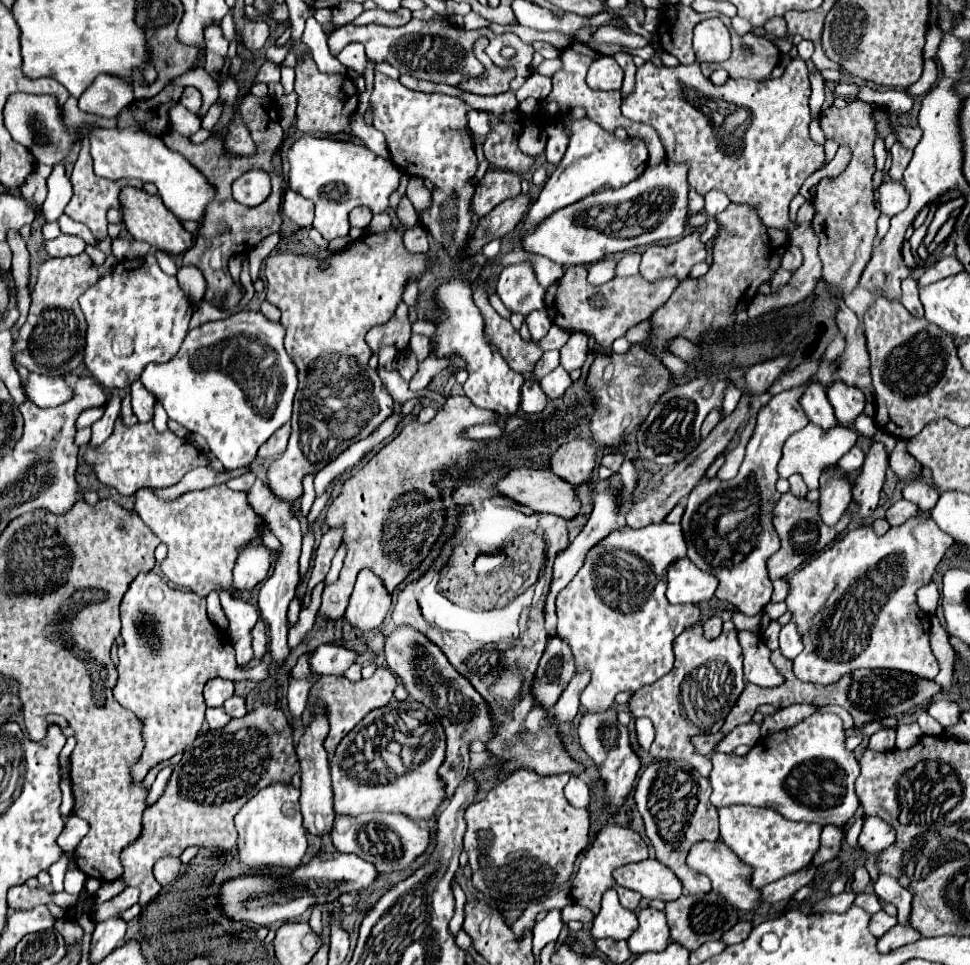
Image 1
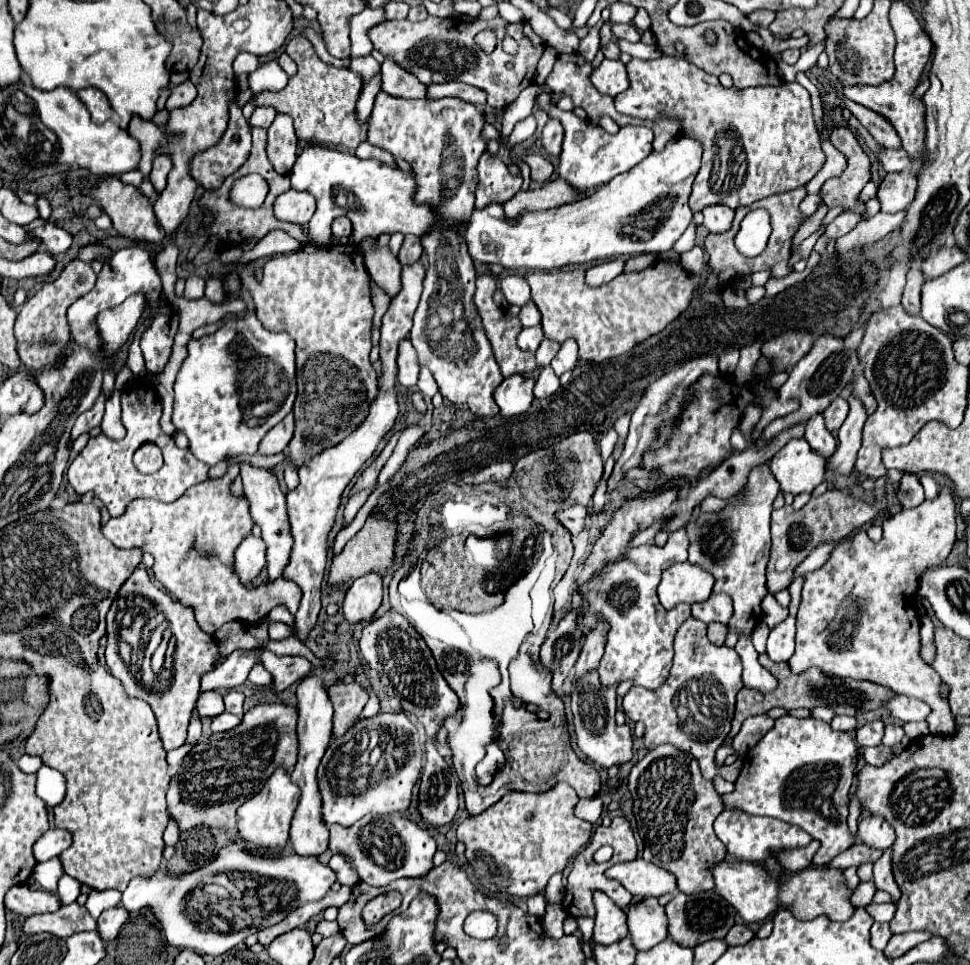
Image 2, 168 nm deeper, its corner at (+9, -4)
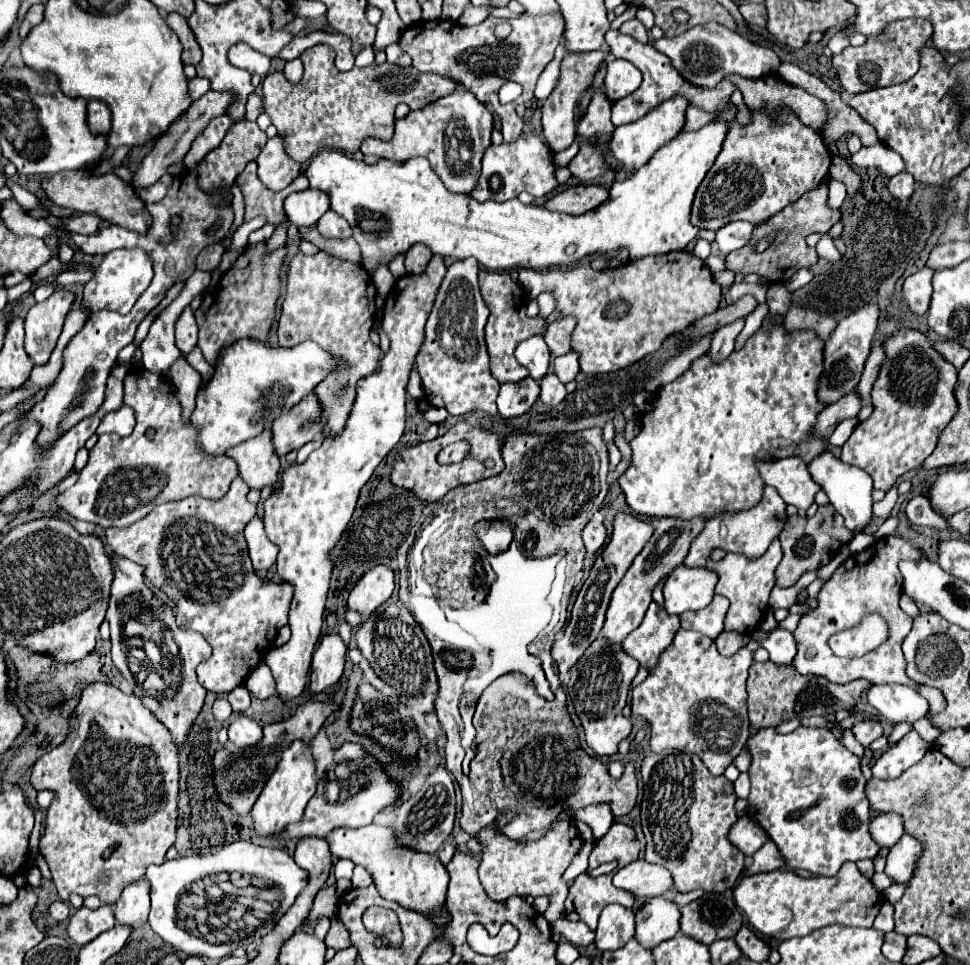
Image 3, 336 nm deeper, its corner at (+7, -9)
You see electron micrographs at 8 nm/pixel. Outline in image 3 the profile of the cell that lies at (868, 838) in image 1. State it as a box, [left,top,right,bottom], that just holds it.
[871,813,905,847]

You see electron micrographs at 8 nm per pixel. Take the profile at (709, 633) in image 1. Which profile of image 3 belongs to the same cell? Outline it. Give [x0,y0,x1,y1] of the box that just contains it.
[717,631,749,657]

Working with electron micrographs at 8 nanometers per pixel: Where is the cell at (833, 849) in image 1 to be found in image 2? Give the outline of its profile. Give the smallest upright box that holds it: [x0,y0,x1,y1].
[777,840,821,872]

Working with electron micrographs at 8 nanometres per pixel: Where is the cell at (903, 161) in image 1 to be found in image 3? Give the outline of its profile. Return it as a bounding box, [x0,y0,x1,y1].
[851,143,905,177]

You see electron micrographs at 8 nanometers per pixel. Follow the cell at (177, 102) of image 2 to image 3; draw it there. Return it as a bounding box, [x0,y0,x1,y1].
[189,77,211,99]

